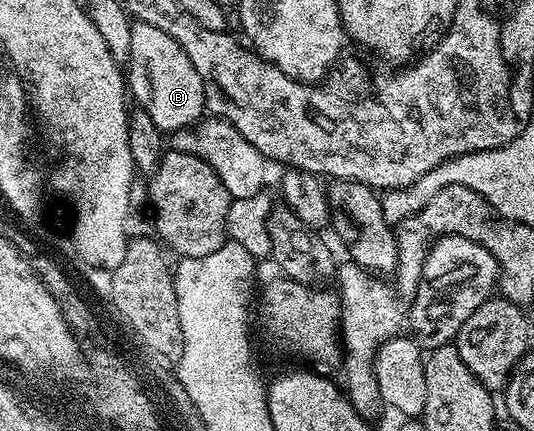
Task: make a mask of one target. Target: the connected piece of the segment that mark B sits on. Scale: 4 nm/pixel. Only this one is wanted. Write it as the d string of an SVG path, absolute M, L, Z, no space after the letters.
M136 22L132 26L130 59L127 64L127 85L154 125L172 133L196 124L206 110L204 84L193 63L175 39L155 25Z

